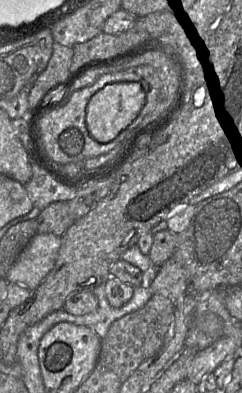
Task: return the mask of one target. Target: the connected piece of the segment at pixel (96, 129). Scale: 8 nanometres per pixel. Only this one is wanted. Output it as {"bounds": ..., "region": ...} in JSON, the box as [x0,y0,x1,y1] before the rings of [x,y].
{"bounds":[86,82,144,143],"region":[[[137,82],[105,85],[91,97],[86,107],[90,136],[99,143],[112,141],[139,115],[144,100],[144,91]]]}

